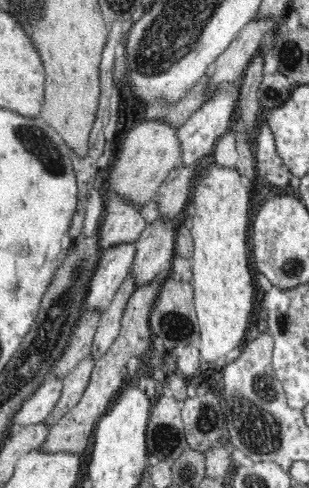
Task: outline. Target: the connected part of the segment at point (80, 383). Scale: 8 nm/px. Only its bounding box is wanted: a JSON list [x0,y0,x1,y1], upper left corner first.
[41,356,97,425]

